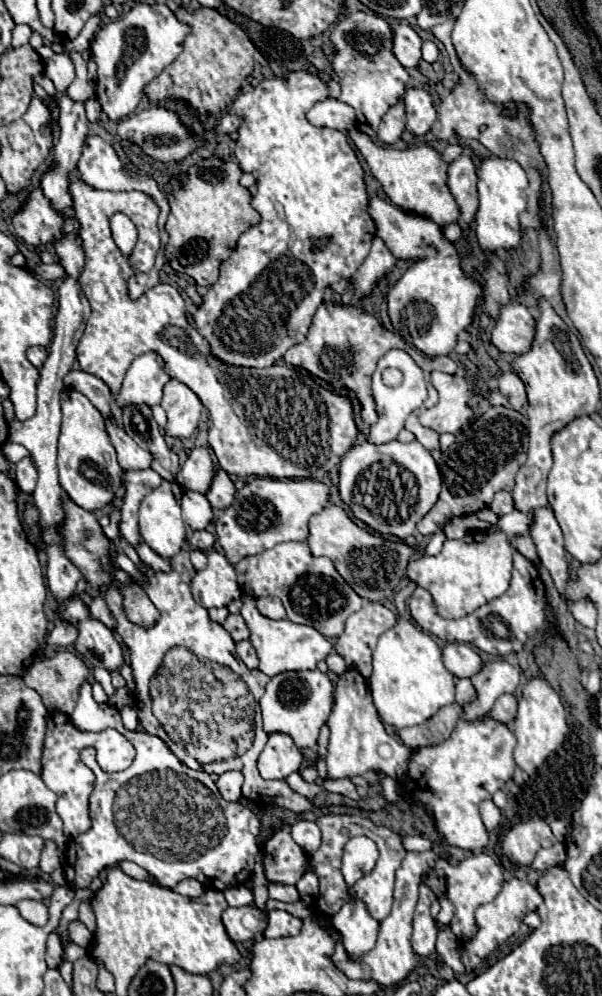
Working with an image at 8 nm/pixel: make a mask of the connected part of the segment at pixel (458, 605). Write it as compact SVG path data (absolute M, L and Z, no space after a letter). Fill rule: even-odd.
M513 510L499 518L495 532L475 530L461 540L445 540L437 556L417 556L407 566L407 576L417 586L425 588L435 602L435 610L441 618L457 620L505 594L513 572L515 548L511 540L529 532L529 518Z

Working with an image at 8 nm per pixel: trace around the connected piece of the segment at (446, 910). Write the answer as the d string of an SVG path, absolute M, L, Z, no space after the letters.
M441 896L439 902L441 902L441 912L439 912L439 916L435 918L435 926L437 926L439 930L443 930L443 928L451 922L451 918L453 918L453 906L449 906L449 902L445 902L445 896Z

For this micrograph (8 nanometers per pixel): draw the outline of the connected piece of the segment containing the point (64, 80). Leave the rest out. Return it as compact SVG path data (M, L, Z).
M63 52L63 54L55 54L49 60L45 60L45 76L49 76L57 88L57 96L65 94L67 86L73 82L75 78L75 68L71 58Z

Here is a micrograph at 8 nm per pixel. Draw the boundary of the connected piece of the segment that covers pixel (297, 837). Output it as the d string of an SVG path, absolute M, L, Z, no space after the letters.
M301 820L297 824L293 824L291 828L291 834L293 834L293 840L309 854L313 856L321 844L321 832L317 828L315 822L307 822L307 820Z

